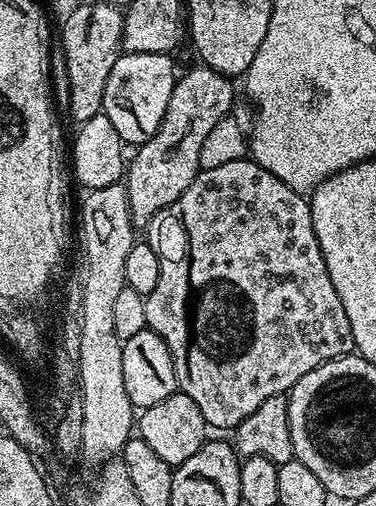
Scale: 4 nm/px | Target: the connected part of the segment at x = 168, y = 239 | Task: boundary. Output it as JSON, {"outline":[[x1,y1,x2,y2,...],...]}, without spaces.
{"outline":[[244,158,233,162,226,162,223,166,218,166,214,169,202,168,197,173,196,178,191,182,191,186,187,186,187,190,170,208,164,208,159,214,155,214,155,218,147,226,147,232,149,232,149,236,147,236,148,243,152,244,159,258,159,282,156,284,155,290,151,290,151,294,145,297,147,326,152,332,159,334,159,338,163,338,163,342,167,342,167,350,171,350,171,358,175,366,177,387,180,391,187,394,187,398,191,398,191,402,195,402,195,406,199,406,199,410,203,410,203,418,210,429,236,429,237,425,243,422,243,418,255,414,255,410,259,410,259,406,263,406,263,402,267,402,267,398,288,393,289,389,295,386,295,382,299,382,299,378,303,378,303,374,311,374,311,370,323,366,328,360,334,360,340,356,348,356,354,351,351,322,347,322,347,310,343,310,343,302,339,302,339,294,335,294,335,286,331,286,331,274,327,274,327,262,323,262,323,250,319,250,319,238,315,238,313,210,310,201,302,193,291,190,291,186,287,186,287,182,275,178,275,174,263,170,263,166,256,164,253,159]]}

